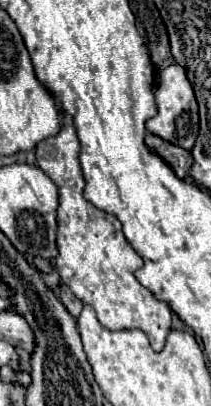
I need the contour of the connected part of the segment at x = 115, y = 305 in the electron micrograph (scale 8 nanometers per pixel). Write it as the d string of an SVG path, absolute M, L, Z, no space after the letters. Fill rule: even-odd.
M61 113L61 129L55 137L43 139L35 147L35 161L53 183L59 187L57 207L57 259L61 283L65 283L83 303L91 305L97 319L111 331L141 329L155 351L161 351L171 331L171 309L157 299L135 279L135 269L143 265L141 257L129 247L117 217L93 207L83 197L83 173L79 165L79 139L75 135L73 119Z

